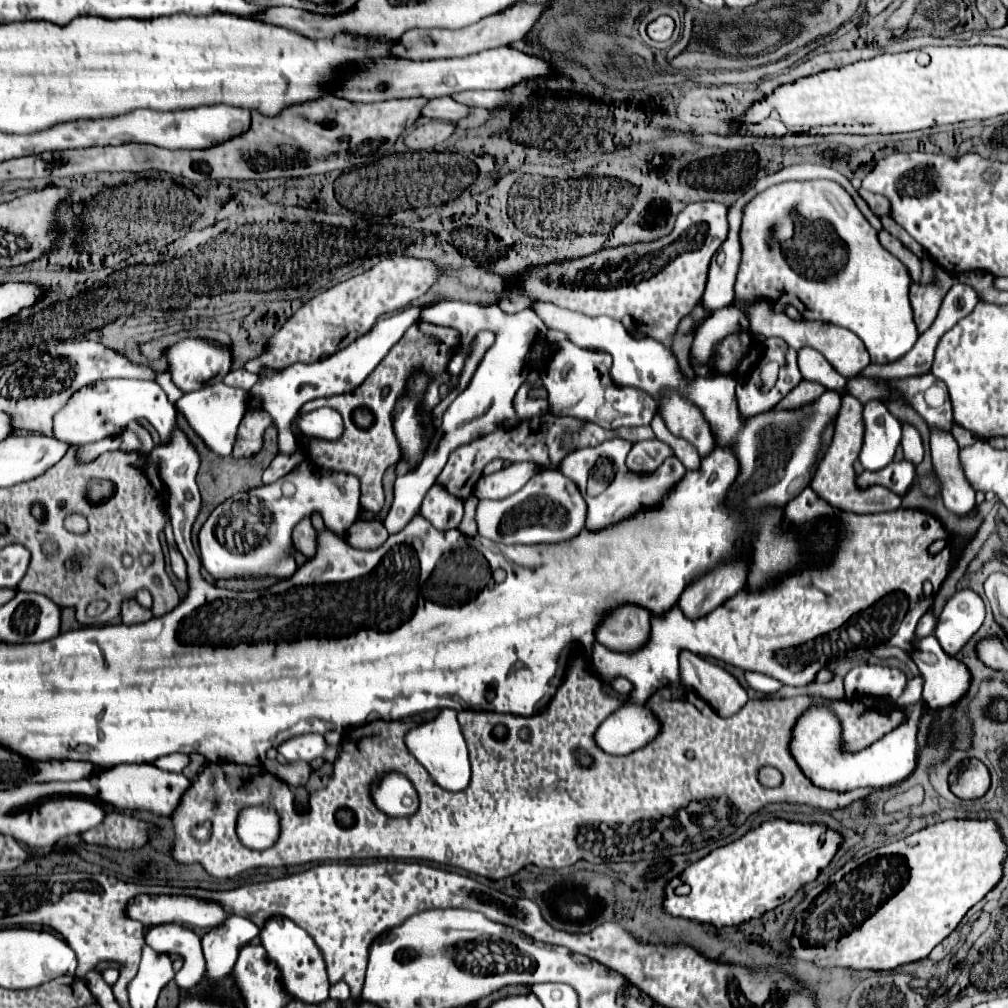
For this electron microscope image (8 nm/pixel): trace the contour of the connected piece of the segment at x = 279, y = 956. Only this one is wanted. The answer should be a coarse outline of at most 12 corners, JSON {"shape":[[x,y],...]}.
{"shape":[[286,917],[260,931],[284,987],[304,1003],[328,999],[314,939]]}

